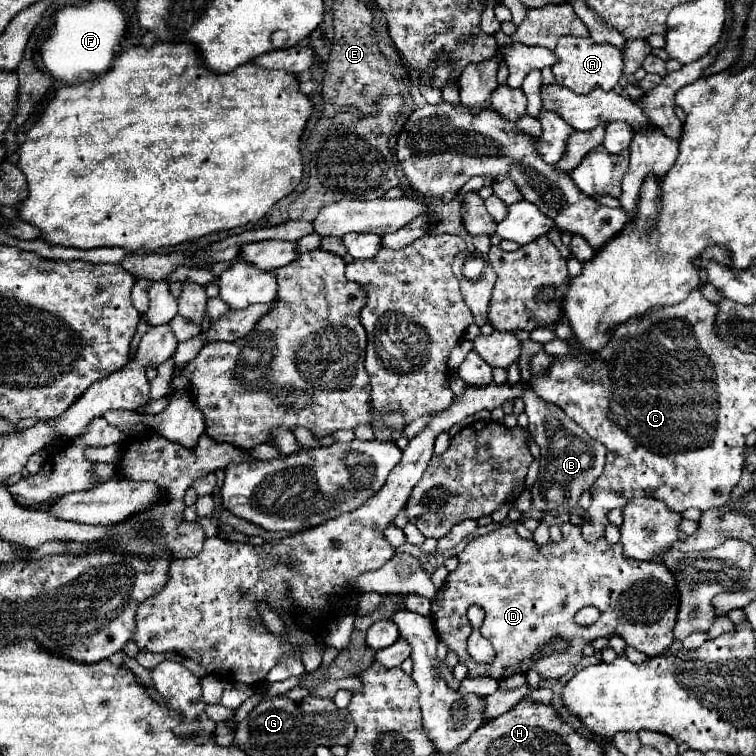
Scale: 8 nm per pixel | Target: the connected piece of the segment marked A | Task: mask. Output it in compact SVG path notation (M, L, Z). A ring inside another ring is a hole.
M562 36L554 50L558 62L552 66L556 82L576 94L592 92L592 88L612 90L622 76L622 52L612 44L596 44L590 38Z

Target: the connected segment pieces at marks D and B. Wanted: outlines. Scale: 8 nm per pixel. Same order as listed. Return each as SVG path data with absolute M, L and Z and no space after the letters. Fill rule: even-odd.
M564 522L560 526L562 530L562 542L556 544L548 540L544 546L538 546L534 540L524 540L518 536L518 532L512 526L502 526L498 530L492 530L484 536L476 536L468 542L468 546L458 554L458 568L448 574L446 586L438 588L436 596L432 598L432 612L430 618L434 622L436 636L440 642L444 642L452 652L458 654L458 662L468 666L468 676L490 676L494 680L504 680L514 674L526 674L530 668L540 674L542 680L550 678L562 678L568 674L570 668L574 668L582 660L584 646L592 644L596 638L604 636L622 636L628 644L628 632L632 632L632 648L638 652L644 652L648 656L666 654L668 648L674 642L672 628L676 622L678 612L678 594L676 584L668 568L662 568L660 562L638 562L638 560L624 560L622 556L622 544L608 544L606 538L598 538L594 544L590 544L582 532L580 526L572 522ZM478 604L484 608L486 618L480 626L480 634L490 640L490 644L496 650L496 660L492 664L476 664L466 652L466 640L472 634L472 626L466 618L468 606ZM584 606L596 606L600 610L600 618L592 626L576 626L574 614ZM552 636L562 636L570 640L568 652L552 654L548 658L542 658L538 662L532 662L530 652L534 654L538 646L548 642Z
M524 340L520 342L520 358L518 358L518 366L520 366L520 376L524 382L524 412L530 418L528 430L534 438L534 442L540 446L540 474L536 484L532 486L532 506L548 512L548 510L556 510L556 512L572 512L578 506L578 498L584 490L588 490L594 480L602 474L604 470L604 456L606 456L606 448L592 440L578 424L574 424L564 412L562 408L558 408L556 404L544 402L542 398L538 398L538 394L532 392L532 372L530 372L530 360L534 354L538 354L544 344L534 342L534 340Z

